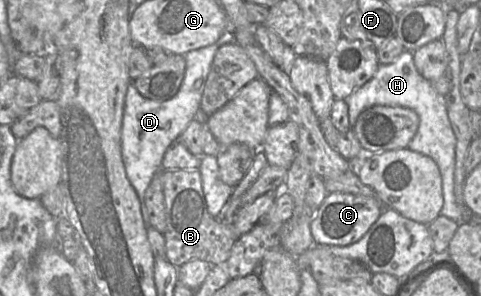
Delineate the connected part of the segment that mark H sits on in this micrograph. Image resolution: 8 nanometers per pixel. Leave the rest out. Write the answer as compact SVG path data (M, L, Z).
M404 50L393 62L380 65L375 75L345 101L348 105L351 128L364 110L376 105L410 108L418 114L419 127L407 148L426 155L436 162L442 177L444 198L441 215L458 223L462 222L462 214L454 195L456 136L448 118L446 98L435 90L431 81L419 74L414 64L413 52Z

